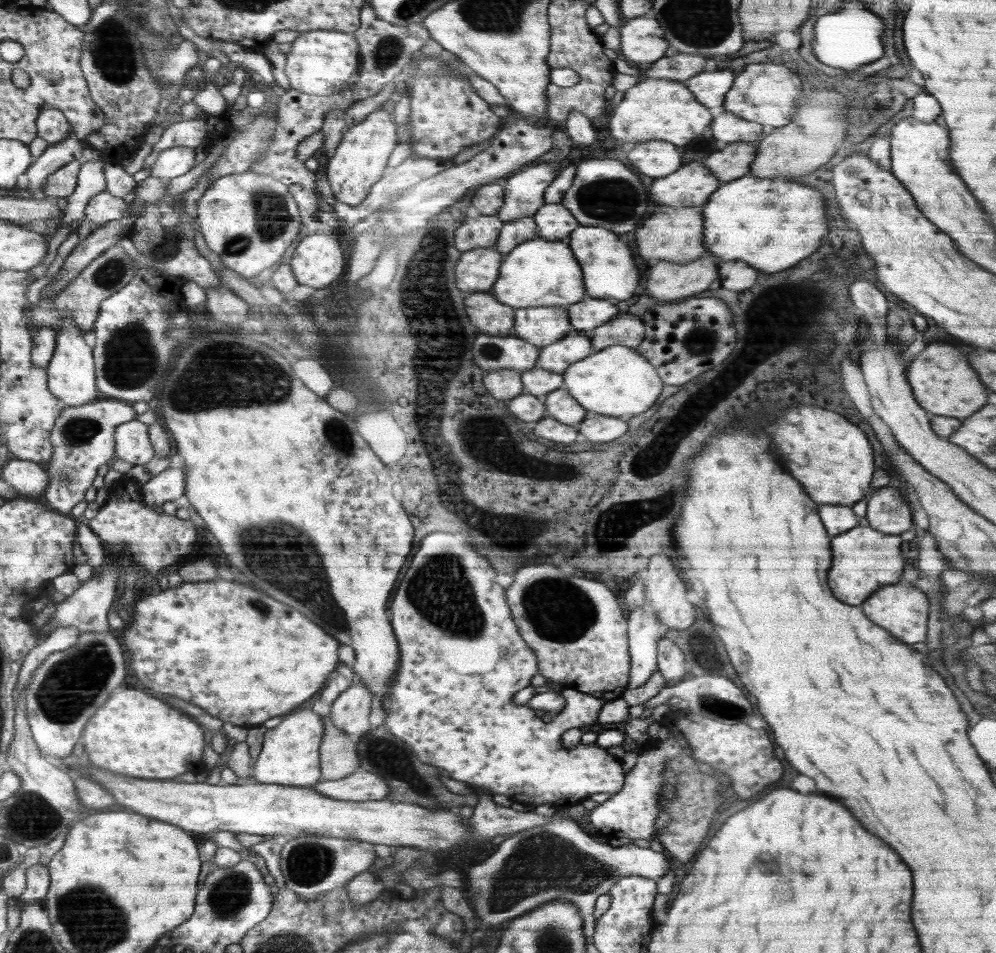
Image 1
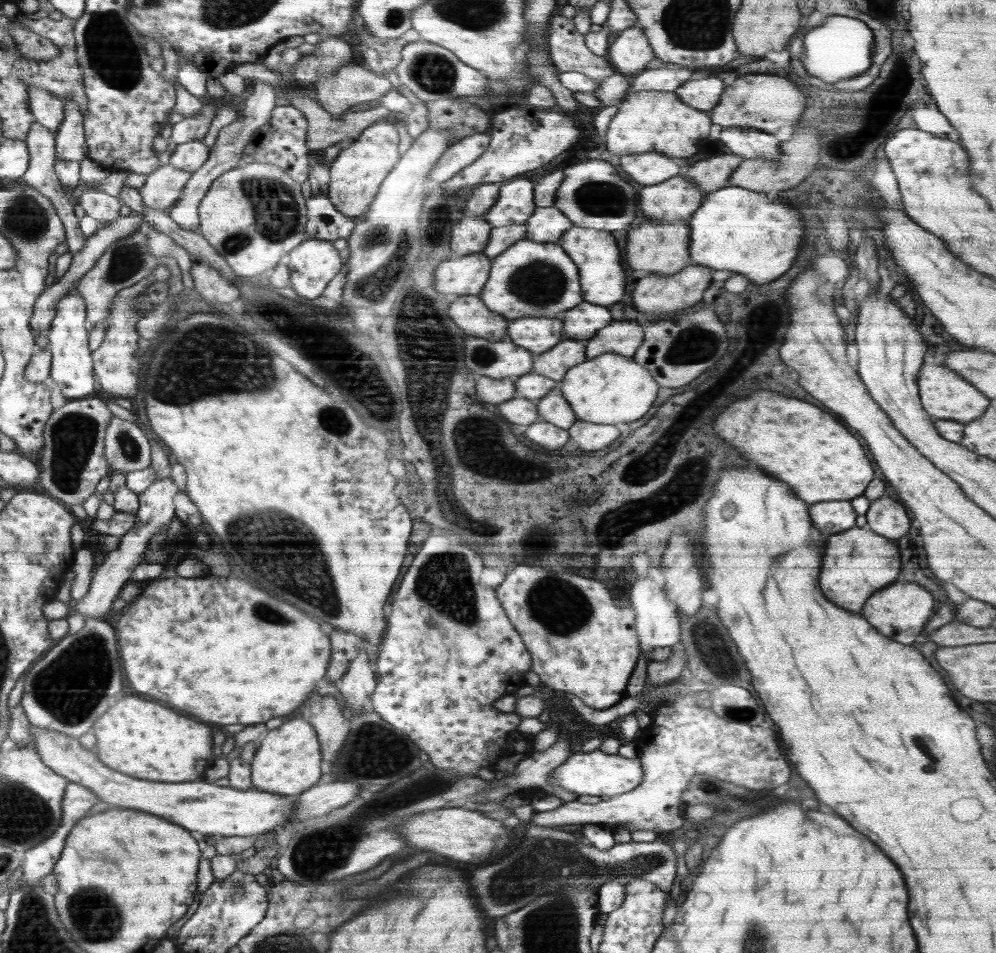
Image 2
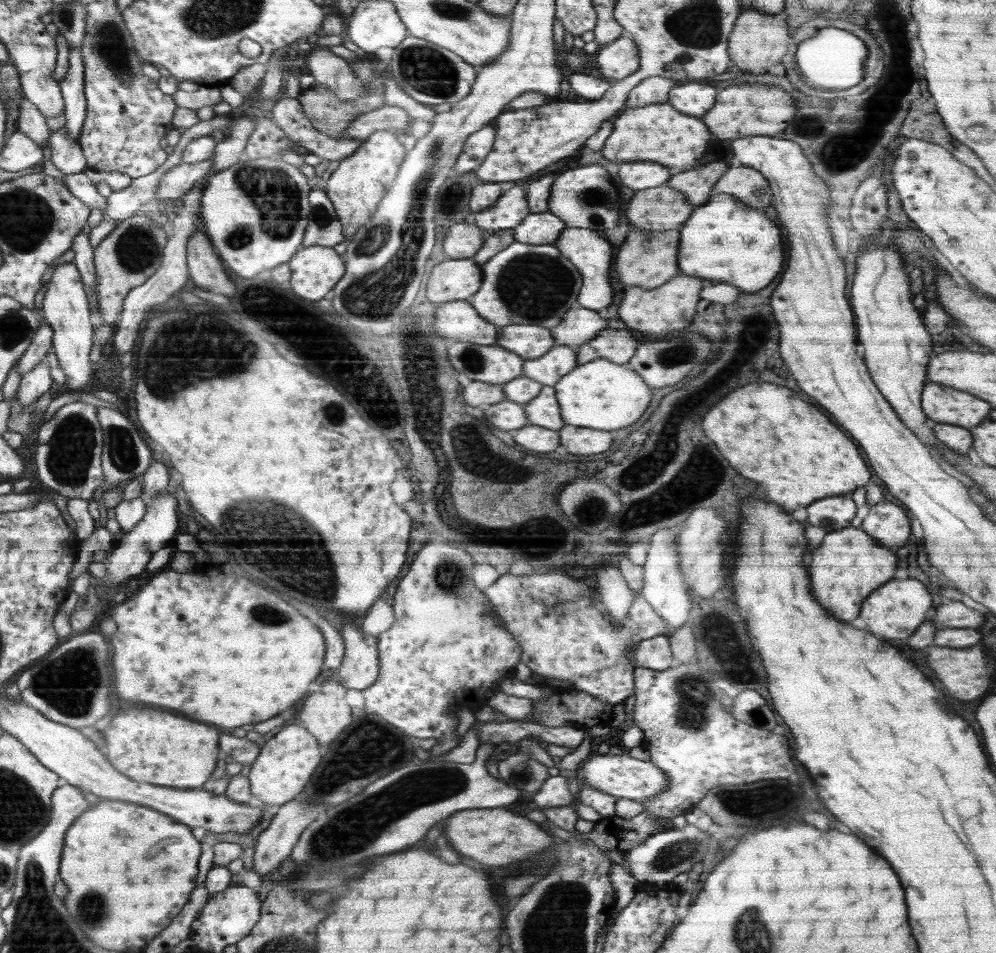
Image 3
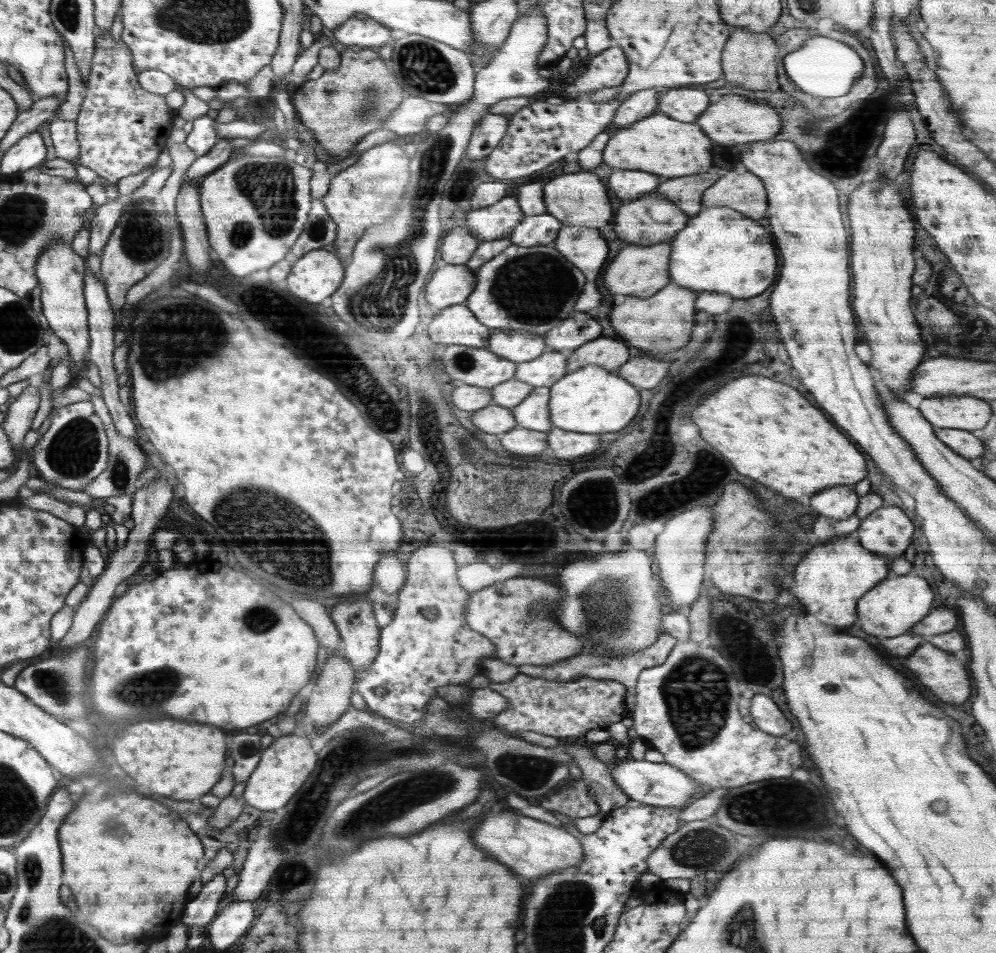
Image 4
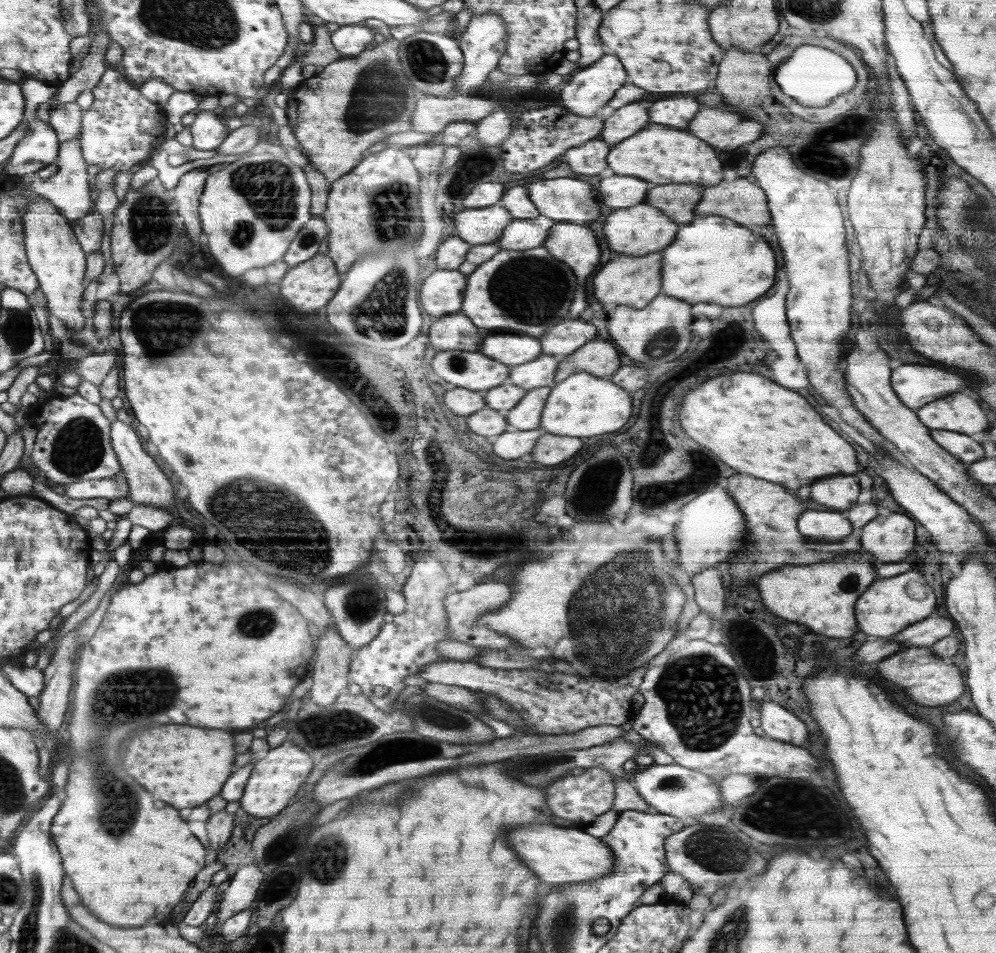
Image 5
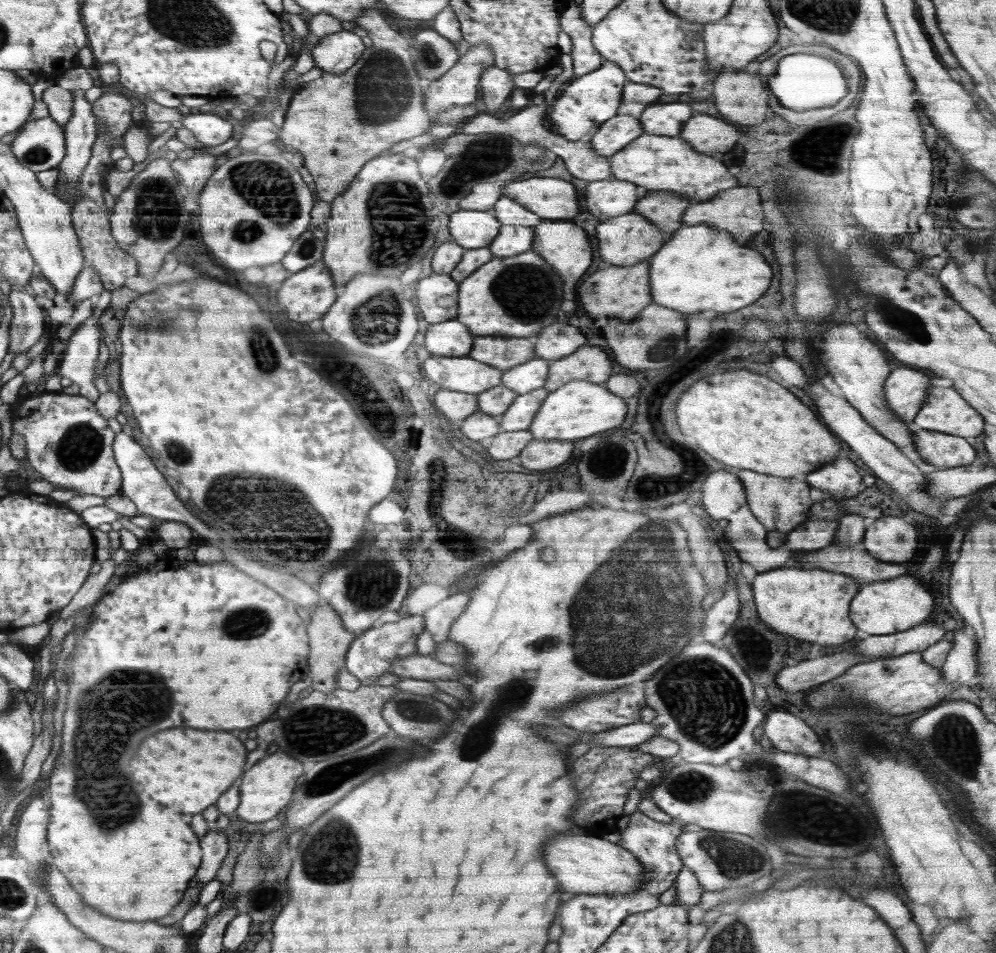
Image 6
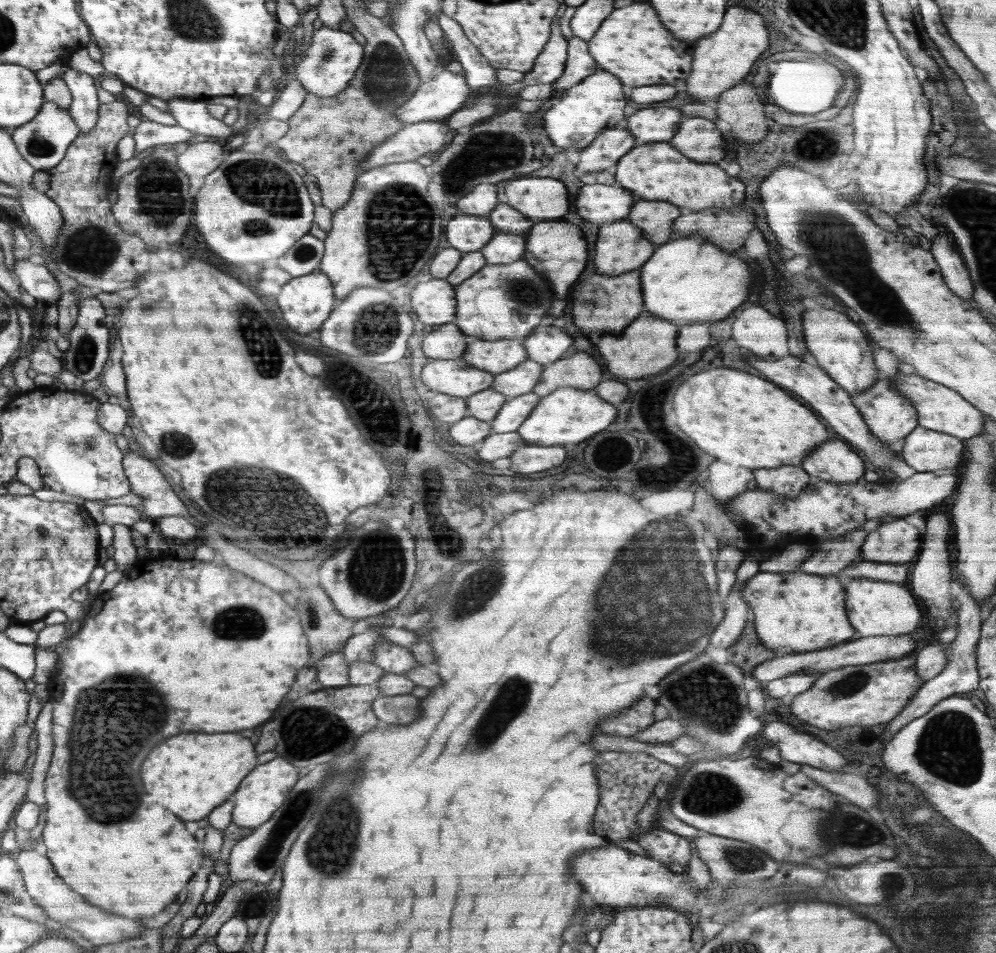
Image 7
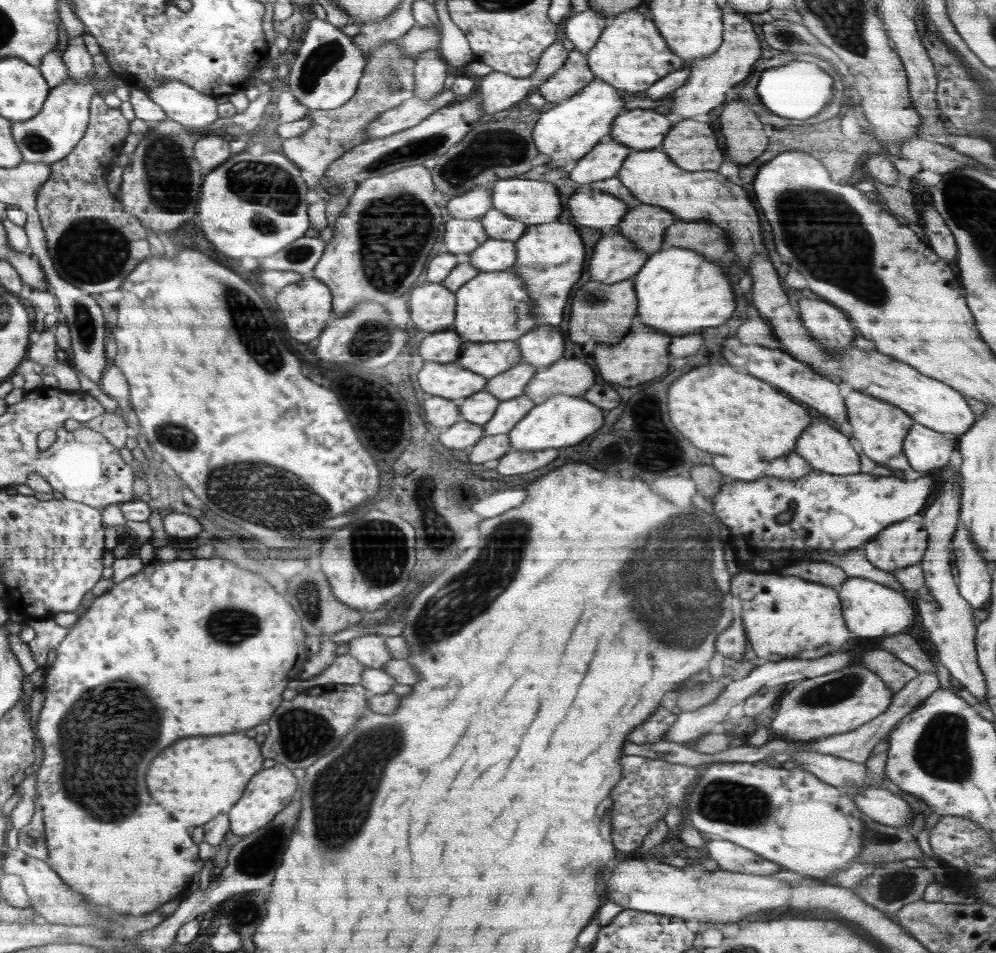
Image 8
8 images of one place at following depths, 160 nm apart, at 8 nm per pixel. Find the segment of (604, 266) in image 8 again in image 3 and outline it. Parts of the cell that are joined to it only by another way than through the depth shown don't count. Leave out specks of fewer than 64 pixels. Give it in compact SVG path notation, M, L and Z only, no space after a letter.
M666 184L635 194L626 210L626 218L635 229L664 232L681 228L694 210L682 192L668 188Z

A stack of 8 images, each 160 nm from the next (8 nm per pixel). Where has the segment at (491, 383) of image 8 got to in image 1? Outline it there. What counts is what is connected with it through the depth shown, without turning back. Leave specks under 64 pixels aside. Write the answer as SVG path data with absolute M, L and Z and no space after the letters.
M578 333L567 335L554 344L541 347L535 368L563 374L571 364L577 363L592 353L591 338Z

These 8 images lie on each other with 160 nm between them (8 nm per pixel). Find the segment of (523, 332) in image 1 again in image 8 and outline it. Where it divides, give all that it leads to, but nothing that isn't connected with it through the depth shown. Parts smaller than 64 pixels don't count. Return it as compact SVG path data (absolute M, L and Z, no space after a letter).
M465 341L461 344L457 358L462 368L480 374L486 379L506 372L522 360L519 346L515 341L502 343Z

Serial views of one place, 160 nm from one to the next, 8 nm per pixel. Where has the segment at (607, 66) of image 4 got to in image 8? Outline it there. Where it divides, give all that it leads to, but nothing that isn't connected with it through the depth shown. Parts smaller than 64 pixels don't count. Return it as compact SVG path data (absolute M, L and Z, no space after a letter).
M595 77L578 94L539 114L532 134L534 145L539 154L550 157L550 168L563 168L570 160L577 161L588 155L601 140L607 139L614 119L624 111L624 100L617 88Z

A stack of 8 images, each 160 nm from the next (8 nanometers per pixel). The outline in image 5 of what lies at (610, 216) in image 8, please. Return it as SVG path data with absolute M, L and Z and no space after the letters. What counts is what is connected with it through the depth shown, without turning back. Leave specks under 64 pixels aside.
M608 174L608 178L604 178L598 186L598 199L603 207L618 210L618 206L640 204L652 188L654 184L648 184L632 176Z

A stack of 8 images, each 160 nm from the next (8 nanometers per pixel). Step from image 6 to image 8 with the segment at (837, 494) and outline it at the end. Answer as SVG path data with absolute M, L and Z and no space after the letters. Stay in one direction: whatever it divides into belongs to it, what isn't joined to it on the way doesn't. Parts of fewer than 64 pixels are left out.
M814 420L796 442L796 452L806 459L813 469L833 475L860 473L860 455L850 445L846 430L836 430Z

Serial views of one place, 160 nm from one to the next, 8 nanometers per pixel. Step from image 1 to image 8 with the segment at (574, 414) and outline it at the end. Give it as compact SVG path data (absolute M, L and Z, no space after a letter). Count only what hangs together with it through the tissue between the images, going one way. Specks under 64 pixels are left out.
M526 395L501 401L492 418L483 424L483 433L485 436L496 436L497 434L508 434L519 420L535 408L535 402L532 402Z

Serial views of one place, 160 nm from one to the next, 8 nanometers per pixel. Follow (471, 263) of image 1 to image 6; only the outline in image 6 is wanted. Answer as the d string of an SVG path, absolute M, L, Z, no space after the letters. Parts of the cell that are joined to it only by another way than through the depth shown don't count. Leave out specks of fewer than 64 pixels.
M432 272L418 281L413 297L426 322L431 325L446 322L457 317L459 282L449 274Z

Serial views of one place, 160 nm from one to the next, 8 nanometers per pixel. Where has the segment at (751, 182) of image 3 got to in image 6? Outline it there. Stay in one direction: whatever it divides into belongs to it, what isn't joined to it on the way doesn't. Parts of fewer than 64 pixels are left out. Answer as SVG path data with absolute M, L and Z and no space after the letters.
M736 186L728 189L728 191L720 191L714 197L702 202L702 204L692 203L682 216L682 222L688 226L696 226L697 224L707 224L714 228L727 230L729 234L734 236L738 242L747 243L762 230L764 214L761 207L759 190L755 187Z

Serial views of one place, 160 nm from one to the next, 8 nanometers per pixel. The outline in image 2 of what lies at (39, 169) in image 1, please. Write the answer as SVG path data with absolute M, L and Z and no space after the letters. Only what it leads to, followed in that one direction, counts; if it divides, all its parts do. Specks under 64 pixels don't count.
M68 99L66 119L55 134L55 158L57 160L84 160L88 156L88 146L84 134L84 118L79 104Z

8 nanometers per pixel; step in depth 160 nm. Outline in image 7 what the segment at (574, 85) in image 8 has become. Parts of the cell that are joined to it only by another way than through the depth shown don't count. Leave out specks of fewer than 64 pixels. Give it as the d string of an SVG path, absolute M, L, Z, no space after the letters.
M577 36L567 41L567 57L562 76L552 84L553 90L559 87L567 91L598 70L596 61L589 53L587 41Z

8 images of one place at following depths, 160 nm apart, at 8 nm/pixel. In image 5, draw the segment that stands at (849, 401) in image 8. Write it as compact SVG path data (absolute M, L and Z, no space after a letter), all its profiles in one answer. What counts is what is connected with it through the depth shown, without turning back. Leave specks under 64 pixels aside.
M903 363L891 370L891 385L904 407L916 412L948 392L962 392L970 380L952 370Z

